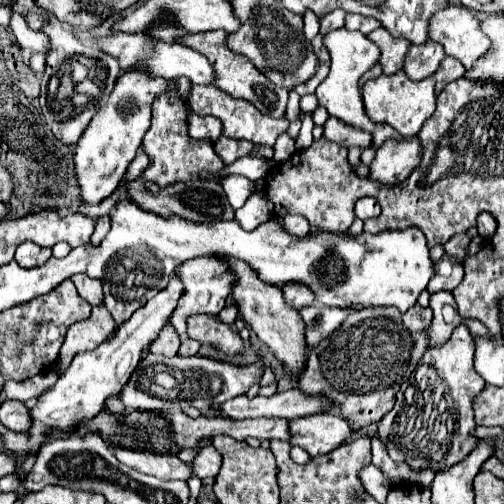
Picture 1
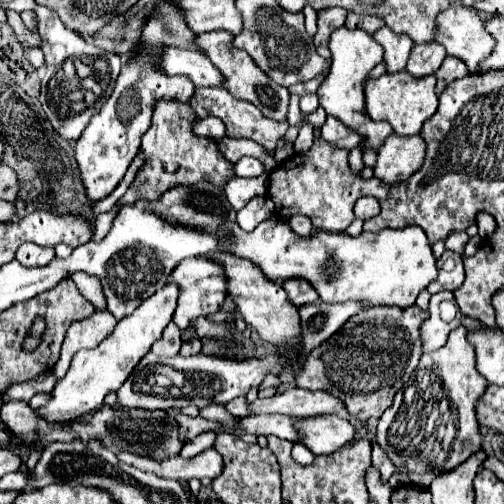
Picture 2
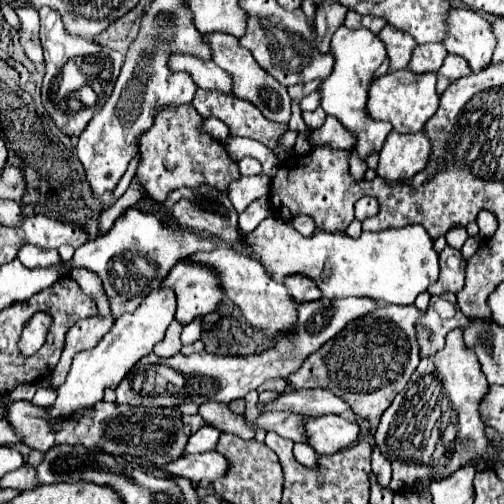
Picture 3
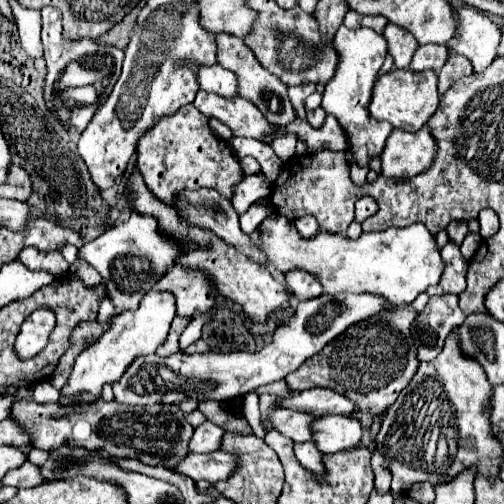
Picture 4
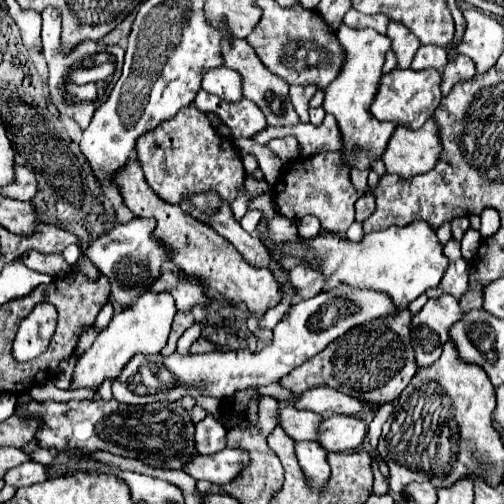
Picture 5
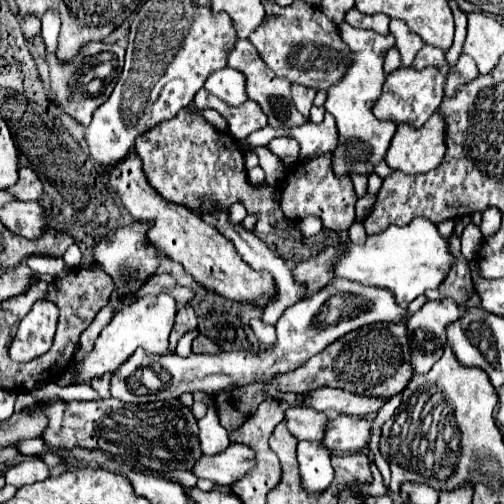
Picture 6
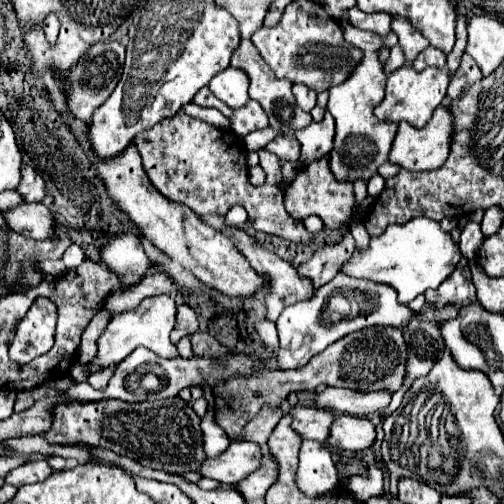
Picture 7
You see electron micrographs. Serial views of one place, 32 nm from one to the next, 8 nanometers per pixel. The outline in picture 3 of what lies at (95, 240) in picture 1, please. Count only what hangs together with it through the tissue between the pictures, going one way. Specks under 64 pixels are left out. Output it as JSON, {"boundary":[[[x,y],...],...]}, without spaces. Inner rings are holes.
{"boundary":[[[192,104],[160,112],[156,124],[140,138],[140,164],[129,188],[99,218],[99,233],[104,235],[126,208],[136,205],[141,199],[141,184],[152,200],[166,200],[170,192],[178,188],[198,188],[212,186],[222,194],[228,194],[228,186],[240,178],[238,162],[234,162],[224,144],[214,140],[208,132],[202,132],[204,118],[196,112]]]}

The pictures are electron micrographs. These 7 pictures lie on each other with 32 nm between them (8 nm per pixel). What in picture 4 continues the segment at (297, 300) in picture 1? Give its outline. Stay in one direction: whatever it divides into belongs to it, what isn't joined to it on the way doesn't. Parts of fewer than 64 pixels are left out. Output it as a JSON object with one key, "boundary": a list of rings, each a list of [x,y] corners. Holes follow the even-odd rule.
{"boundary":[[[290,270],[286,274],[286,286],[288,290],[298,298],[298,300],[308,300],[308,298],[316,298],[322,294],[322,284],[320,280],[306,270]]]}

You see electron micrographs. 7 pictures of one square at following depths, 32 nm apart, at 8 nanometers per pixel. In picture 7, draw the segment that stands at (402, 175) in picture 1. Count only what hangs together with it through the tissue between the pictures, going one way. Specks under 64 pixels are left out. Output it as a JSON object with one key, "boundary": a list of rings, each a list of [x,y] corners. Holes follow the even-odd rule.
{"boundary":[[[440,104],[430,120],[430,124],[426,124],[424,128],[412,128],[412,124],[400,124],[398,134],[396,134],[396,142],[392,144],[392,152],[390,152],[390,162],[398,162],[402,168],[406,170],[436,170],[440,168],[450,152],[452,146],[452,136],[454,136],[454,114],[448,112],[446,104]]]}

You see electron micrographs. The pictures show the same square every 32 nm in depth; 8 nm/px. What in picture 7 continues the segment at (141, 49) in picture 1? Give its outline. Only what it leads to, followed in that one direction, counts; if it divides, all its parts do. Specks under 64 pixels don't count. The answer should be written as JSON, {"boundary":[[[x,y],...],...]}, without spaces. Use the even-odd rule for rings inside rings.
{"boundary":[[[226,68],[224,72],[216,74],[208,86],[230,108],[244,108],[250,100],[248,74],[240,72],[240,68]]]}

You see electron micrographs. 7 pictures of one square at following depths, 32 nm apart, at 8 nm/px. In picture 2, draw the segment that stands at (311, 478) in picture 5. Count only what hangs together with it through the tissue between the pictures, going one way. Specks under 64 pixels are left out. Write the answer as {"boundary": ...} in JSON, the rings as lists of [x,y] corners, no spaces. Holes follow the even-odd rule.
{"boundary":[[[294,444],[294,448],[292,448],[292,458],[298,462],[298,464],[312,464],[314,462],[314,454],[304,446],[304,444]]]}

